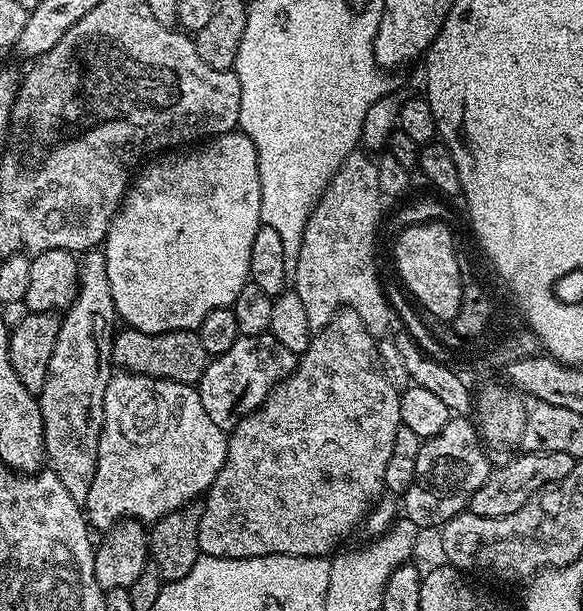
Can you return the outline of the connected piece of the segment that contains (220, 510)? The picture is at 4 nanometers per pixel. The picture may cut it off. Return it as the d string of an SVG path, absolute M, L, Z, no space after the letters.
M340 309L329 321L329 325L318 328L314 332L311 344L304 355L300 354L297 366L291 375L282 379L267 395L262 407L241 420L229 433L225 465L221 465L221 473L208 489L205 502L202 504L203 516L199 519L199 550L202 554L221 557L222 559L244 559L245 557L265 557L266 555L321 555L330 556L335 546L354 529L362 524L371 512L373 504L384 494L383 478L385 464L393 450L393 437L397 437L400 427L399 408L400 392L383 376L379 368L379 347L376 336L365 325L365 321L356 311Z

